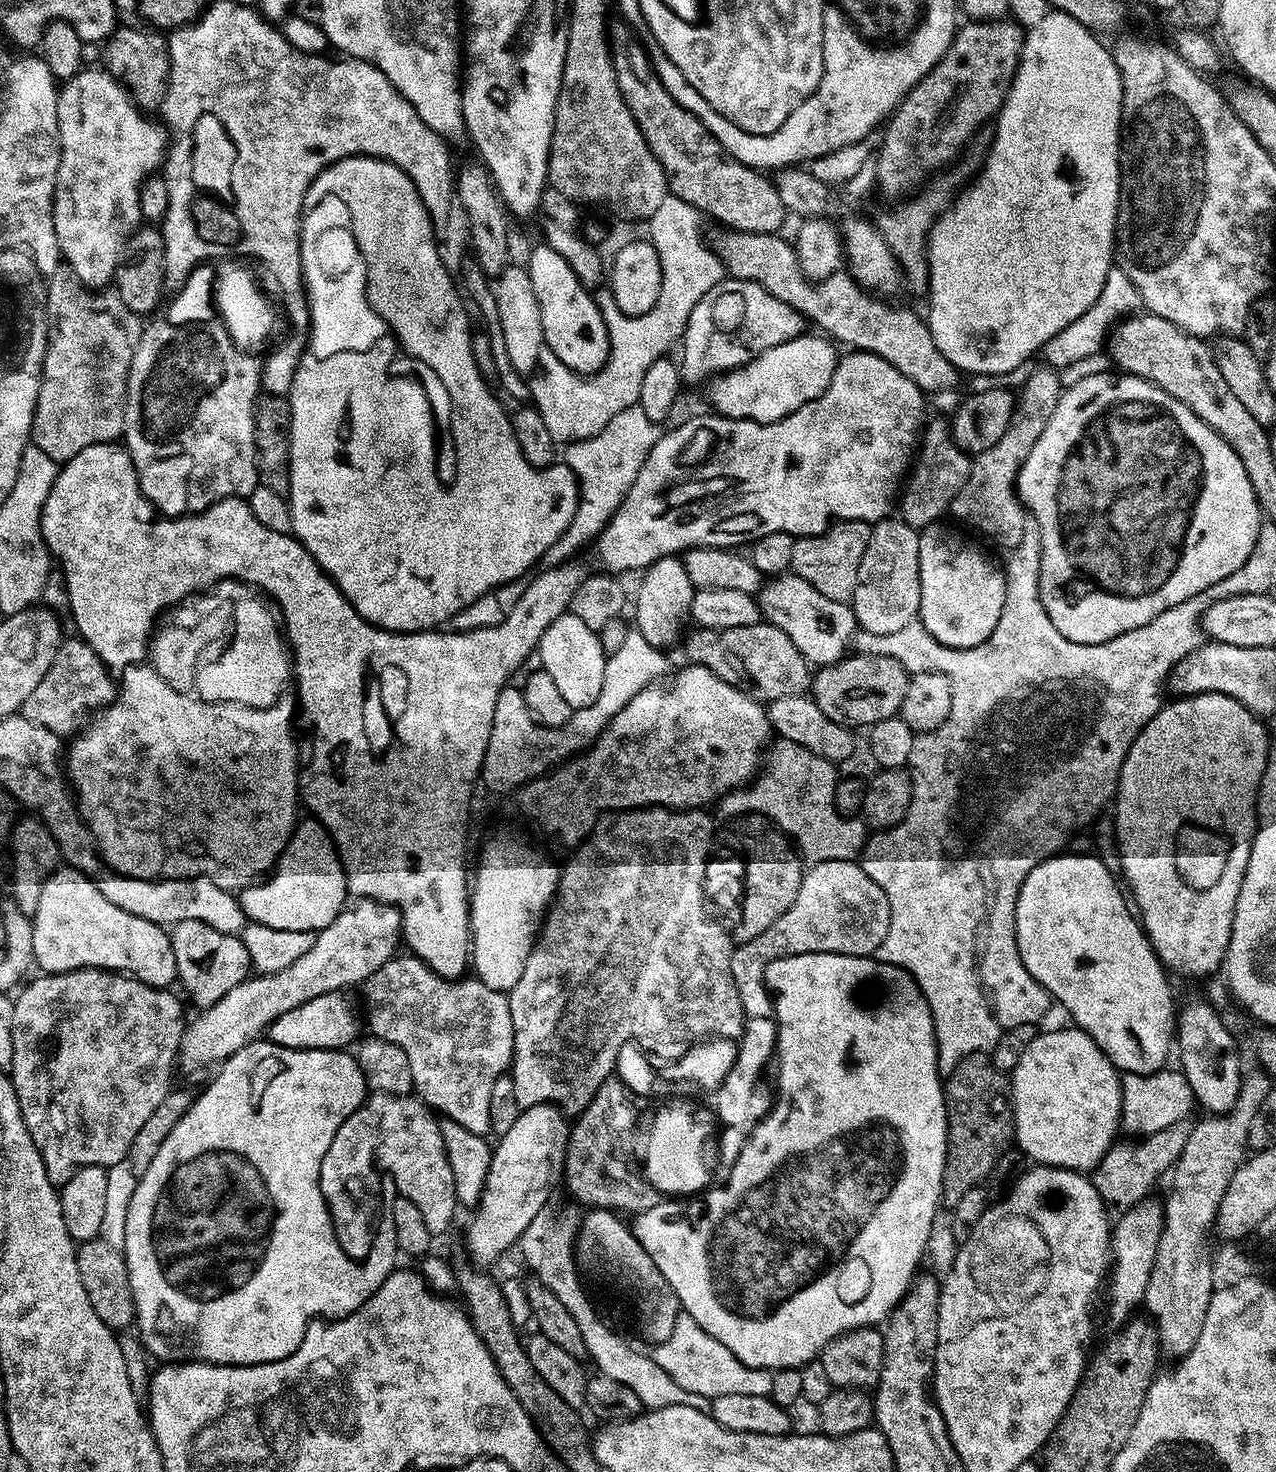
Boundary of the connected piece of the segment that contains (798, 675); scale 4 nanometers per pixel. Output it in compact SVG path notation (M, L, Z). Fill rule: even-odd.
M757 622L729 629L700 628L698 634L698 663L722 678L722 682L745 692L752 700L786 702L790 694L805 695L813 683L814 676L807 658L794 646L789 633L776 624Z

